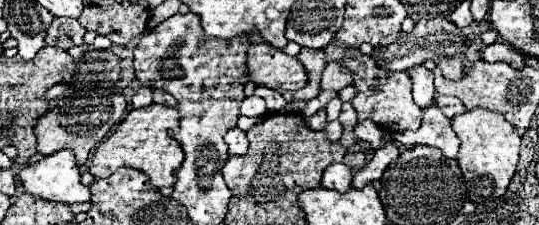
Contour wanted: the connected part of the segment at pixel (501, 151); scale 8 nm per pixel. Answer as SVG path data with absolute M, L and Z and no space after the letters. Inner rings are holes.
M474 108L466 110L464 114L458 114L452 118L452 128L456 136L460 138L460 152L458 152L458 164L466 180L468 198L472 202L486 204L488 200L498 200L502 196L516 172L518 164L518 148L520 148L520 136L512 124L506 122L506 118L498 112L486 110L486 108Z

